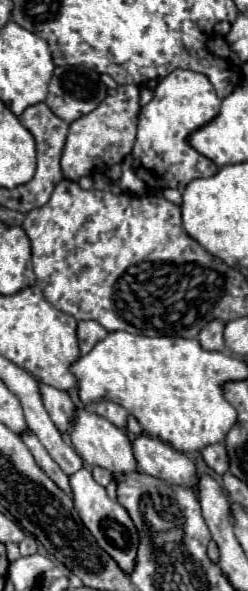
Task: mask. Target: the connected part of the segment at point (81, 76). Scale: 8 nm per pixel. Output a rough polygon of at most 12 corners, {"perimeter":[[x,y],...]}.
{"perimeter":[[54,68],[46,106],[64,122],[106,98],[100,74]]}

